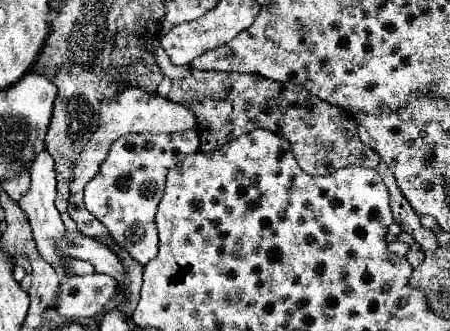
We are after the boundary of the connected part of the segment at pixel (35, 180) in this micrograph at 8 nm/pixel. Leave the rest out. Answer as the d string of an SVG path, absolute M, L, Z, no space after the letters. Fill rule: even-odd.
M41 150L33 162L33 166L29 168L31 174L31 184L27 194L19 200L19 206L25 210L31 228L33 228L33 238L37 242L39 254L53 266L53 268L63 268L67 264L67 256L63 256L57 248L55 248L55 240L61 238L61 234L65 232L63 220L59 216L59 210L55 208L55 170L53 170L53 158L47 154L47 150Z

